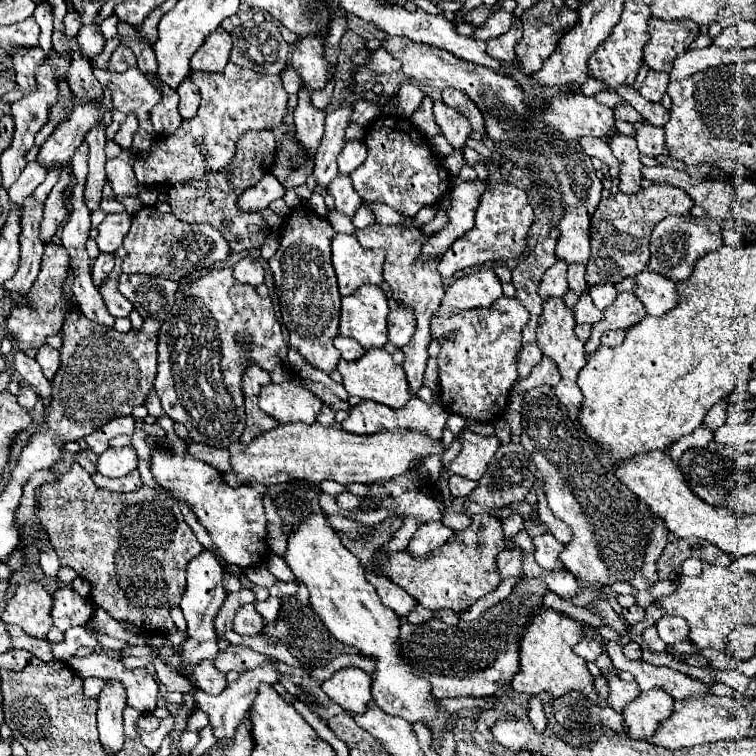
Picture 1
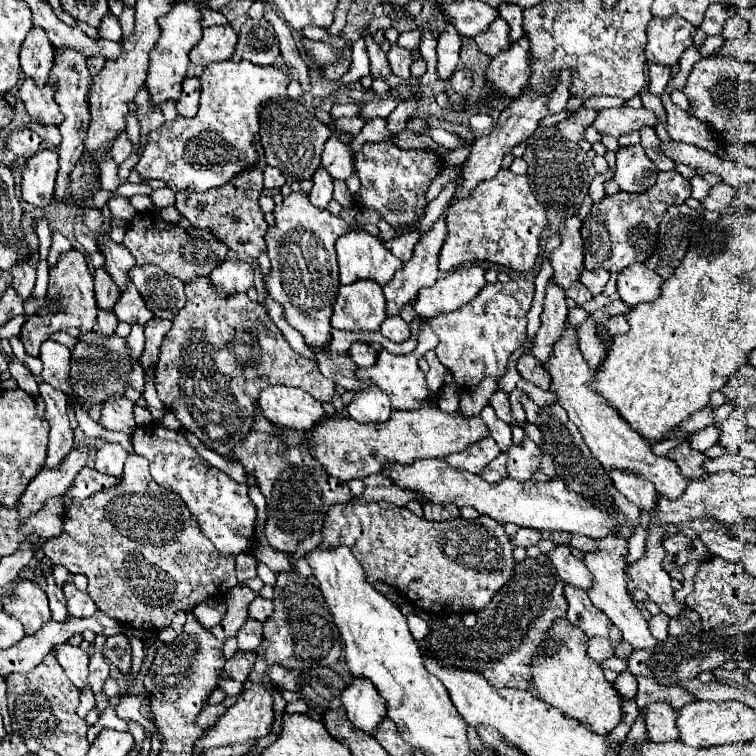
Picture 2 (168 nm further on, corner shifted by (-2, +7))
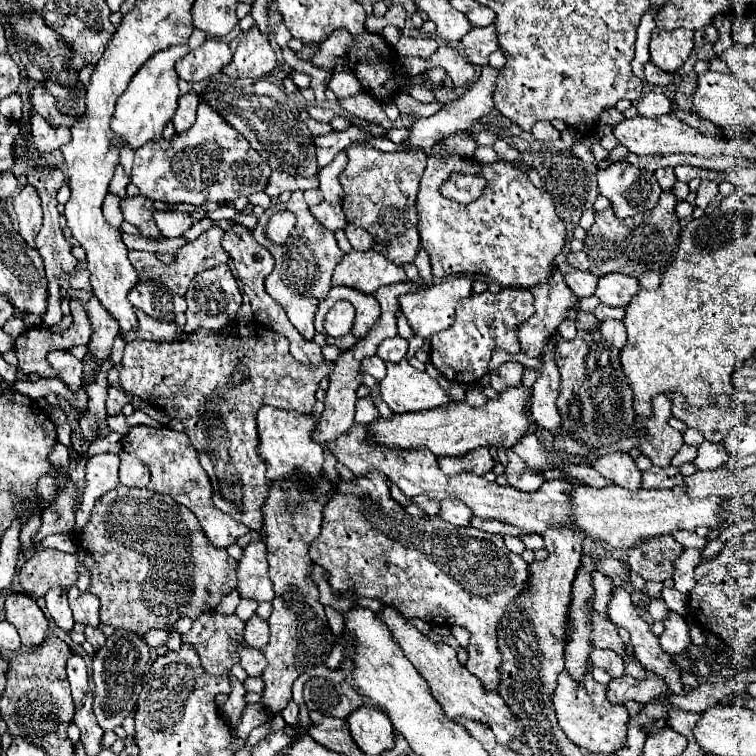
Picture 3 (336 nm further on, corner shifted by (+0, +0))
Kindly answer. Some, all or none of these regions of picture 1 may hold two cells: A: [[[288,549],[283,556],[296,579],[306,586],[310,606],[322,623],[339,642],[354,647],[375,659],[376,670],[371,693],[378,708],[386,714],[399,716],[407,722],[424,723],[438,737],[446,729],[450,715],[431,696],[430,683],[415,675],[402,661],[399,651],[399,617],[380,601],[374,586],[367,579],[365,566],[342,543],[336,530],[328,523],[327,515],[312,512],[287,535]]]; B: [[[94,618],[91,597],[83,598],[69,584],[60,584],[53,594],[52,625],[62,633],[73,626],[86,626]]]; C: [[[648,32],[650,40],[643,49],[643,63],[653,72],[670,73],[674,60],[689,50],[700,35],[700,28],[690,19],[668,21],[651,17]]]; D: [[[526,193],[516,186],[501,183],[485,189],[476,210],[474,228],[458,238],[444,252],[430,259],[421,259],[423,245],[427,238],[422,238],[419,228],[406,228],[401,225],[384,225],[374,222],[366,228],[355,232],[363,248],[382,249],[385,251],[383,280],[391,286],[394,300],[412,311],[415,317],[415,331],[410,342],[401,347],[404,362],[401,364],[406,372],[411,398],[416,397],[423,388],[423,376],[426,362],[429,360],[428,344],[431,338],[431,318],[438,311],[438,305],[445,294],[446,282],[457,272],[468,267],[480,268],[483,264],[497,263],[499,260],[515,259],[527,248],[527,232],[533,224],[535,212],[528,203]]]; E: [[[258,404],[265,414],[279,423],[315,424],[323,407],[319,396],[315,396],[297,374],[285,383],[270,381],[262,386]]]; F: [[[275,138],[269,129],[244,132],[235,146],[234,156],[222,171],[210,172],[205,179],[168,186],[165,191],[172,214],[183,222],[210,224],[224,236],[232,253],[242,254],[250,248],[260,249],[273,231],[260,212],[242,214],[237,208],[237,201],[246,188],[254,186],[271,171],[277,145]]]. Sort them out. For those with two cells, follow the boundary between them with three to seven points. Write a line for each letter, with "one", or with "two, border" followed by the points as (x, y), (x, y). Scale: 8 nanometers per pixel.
A: one
B: one
C: one
D: two, border (443, 255), (437, 264), (437, 272), (445, 280)
E: one
F: one

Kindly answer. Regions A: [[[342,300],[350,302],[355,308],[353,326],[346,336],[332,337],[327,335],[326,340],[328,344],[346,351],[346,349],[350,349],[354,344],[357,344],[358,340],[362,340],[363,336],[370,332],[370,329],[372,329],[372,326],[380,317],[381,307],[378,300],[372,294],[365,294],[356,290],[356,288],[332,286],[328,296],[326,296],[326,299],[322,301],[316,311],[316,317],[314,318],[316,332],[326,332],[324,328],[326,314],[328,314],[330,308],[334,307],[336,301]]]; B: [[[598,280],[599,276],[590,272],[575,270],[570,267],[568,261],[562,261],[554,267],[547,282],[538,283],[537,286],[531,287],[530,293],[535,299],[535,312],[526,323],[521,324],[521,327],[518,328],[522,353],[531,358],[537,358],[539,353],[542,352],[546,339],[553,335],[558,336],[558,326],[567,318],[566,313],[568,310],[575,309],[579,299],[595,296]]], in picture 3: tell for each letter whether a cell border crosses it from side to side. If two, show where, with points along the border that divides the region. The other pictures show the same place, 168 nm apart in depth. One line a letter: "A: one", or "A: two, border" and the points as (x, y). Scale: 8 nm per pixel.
A: one
B: two, border (557, 266), (563, 281), (578, 299)

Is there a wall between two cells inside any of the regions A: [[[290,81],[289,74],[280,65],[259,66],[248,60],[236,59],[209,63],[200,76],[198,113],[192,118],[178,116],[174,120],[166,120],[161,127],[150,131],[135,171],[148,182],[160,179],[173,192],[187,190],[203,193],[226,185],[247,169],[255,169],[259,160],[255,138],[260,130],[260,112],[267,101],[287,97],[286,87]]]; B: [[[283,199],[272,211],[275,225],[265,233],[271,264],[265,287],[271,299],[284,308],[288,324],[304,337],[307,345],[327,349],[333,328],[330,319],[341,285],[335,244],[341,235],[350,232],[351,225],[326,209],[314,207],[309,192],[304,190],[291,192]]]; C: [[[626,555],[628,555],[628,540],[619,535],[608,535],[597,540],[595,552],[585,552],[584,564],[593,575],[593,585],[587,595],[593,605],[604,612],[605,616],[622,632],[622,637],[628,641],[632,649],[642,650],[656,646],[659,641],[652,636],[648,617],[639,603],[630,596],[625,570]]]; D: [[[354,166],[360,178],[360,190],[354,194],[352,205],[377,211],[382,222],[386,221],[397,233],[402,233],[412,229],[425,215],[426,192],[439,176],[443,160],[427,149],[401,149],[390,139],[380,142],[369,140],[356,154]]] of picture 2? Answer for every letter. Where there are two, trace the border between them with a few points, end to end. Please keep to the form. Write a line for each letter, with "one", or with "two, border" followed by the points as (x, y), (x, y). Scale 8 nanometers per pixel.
A: one
B: one
C: one
D: one

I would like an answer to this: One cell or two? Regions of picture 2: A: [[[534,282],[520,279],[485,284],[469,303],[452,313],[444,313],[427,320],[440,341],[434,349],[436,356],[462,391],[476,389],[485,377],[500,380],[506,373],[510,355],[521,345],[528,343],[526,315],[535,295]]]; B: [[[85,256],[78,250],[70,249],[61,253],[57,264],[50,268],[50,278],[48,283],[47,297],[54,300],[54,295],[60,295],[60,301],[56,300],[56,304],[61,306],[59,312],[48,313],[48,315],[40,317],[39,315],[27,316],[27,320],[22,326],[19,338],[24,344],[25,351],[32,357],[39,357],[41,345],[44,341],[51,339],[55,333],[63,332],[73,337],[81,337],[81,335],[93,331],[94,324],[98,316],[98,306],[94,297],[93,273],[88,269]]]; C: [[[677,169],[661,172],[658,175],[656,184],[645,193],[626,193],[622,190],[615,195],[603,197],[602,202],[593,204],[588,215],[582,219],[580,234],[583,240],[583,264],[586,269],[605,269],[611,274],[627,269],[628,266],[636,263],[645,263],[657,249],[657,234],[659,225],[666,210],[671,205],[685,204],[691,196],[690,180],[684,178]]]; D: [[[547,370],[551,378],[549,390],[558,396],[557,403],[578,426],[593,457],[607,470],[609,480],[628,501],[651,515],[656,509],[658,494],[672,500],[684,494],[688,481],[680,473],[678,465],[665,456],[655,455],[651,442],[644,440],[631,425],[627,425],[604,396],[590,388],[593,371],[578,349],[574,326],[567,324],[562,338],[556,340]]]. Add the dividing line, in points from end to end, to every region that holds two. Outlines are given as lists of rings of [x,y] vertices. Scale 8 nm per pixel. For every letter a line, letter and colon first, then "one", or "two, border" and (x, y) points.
A: one
B: one
C: one
D: two, border (607, 470), (619, 468), (644, 476), (652, 483), (657, 494)

